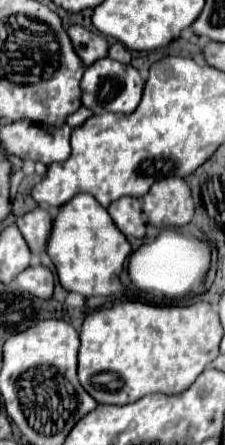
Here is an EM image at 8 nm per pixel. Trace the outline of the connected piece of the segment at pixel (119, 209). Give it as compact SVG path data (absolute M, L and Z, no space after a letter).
M133 196L119 198L119 200L111 202L111 206L107 210L109 210L113 222L117 224L117 228L125 236L135 236L135 238L145 236L145 222L141 218L141 200L139 198L133 198Z

